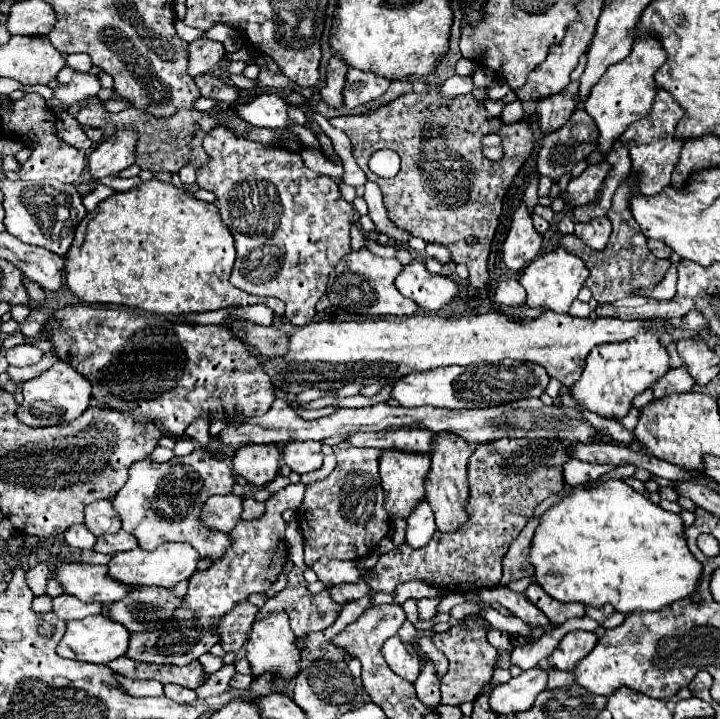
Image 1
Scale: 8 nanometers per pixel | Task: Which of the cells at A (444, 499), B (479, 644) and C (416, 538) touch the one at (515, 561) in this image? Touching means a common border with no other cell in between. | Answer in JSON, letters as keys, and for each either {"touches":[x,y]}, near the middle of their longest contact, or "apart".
{"A":"apart","B":"apart","C":"apart"}

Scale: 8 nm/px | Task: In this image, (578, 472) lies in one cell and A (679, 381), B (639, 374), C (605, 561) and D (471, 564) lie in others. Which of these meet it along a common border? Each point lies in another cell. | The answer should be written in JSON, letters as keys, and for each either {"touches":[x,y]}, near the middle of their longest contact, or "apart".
{"A":"apart","B":"apart","C":{"touches":[584,483]},"D":{"touches":[562,469]}}

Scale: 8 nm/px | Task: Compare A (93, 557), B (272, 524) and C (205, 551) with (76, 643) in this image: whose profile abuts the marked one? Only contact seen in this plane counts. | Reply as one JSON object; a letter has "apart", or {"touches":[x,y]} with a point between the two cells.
{"A":"apart","B":{"touches":[128,644]},"C":"apart"}

